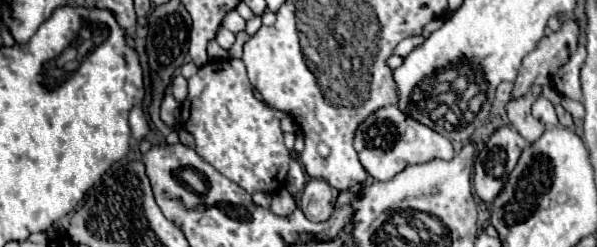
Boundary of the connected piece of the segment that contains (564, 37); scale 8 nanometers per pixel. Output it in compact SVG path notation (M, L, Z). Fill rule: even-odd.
M565 21L563 27L549 37L543 37L535 51L531 51L517 73L517 79L513 83L511 99L523 97L533 85L545 85L549 83L551 75L557 73L557 69L569 59L569 55L575 51L579 41L579 27L577 23Z

